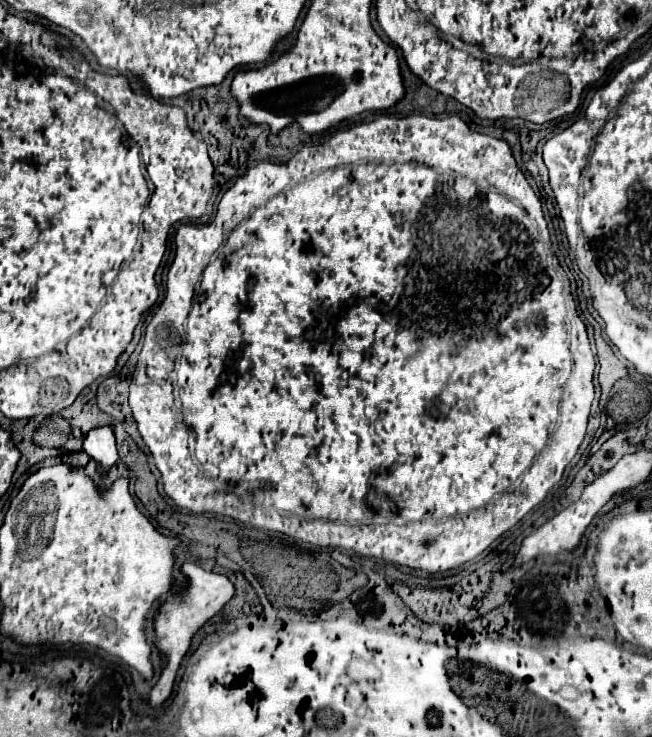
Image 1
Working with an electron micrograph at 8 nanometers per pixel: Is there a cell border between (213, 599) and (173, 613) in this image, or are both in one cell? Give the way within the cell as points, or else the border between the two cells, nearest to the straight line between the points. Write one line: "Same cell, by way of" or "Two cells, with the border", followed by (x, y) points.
Same cell, by way of (212, 598)

